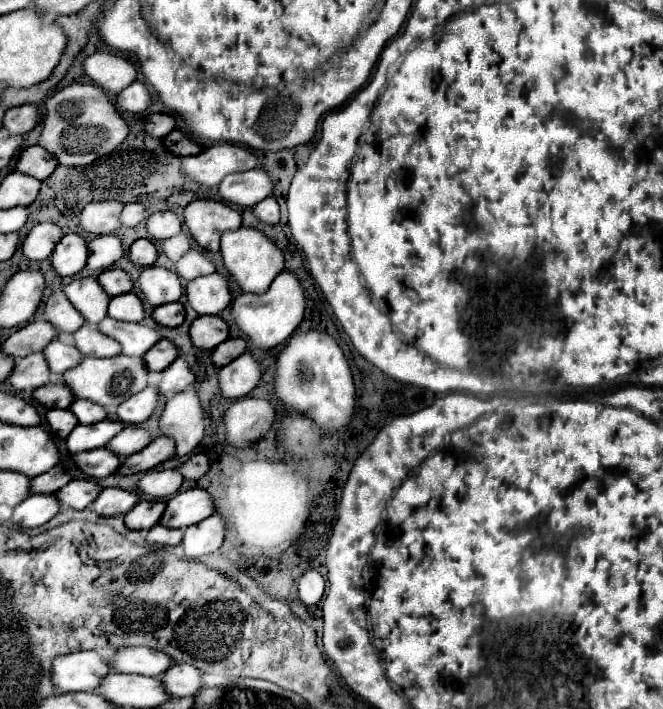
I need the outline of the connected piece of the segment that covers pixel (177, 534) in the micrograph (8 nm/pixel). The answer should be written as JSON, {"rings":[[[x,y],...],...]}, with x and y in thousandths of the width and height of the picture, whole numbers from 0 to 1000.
{"rings":[[[232,740],[223,755],[220,763],[223,766],[238,766],[238,769],[271,769],[278,749],[275,746],[256,746],[256,743],[244,743],[244,740]]]}

